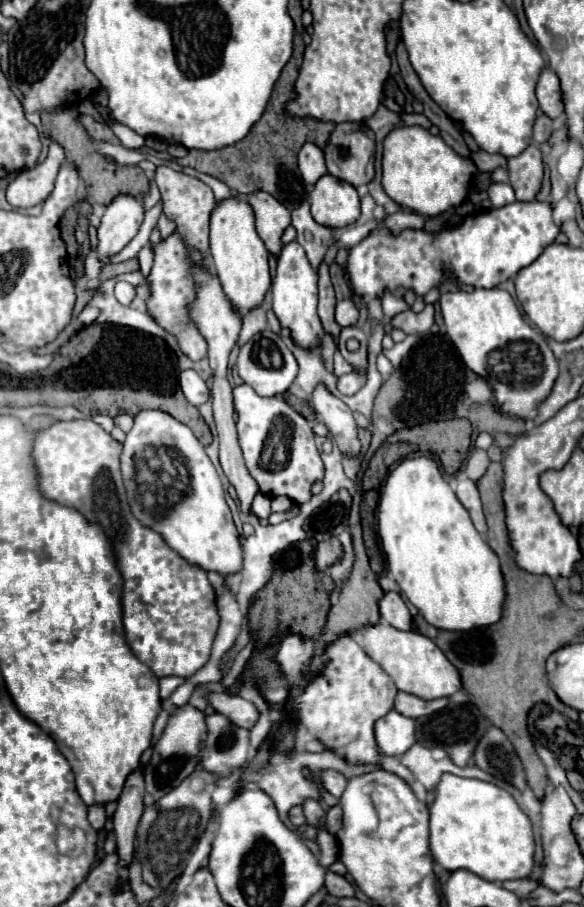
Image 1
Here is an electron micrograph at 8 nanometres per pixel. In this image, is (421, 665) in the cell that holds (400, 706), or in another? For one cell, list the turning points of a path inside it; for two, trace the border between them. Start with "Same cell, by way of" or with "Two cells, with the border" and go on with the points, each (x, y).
Two cells, with the border (399, 691), (408, 692), (408, 694), (414, 694), (414, 696), (419, 696), (424, 700), (435, 700), (438, 698), (445, 697), (448, 699)

